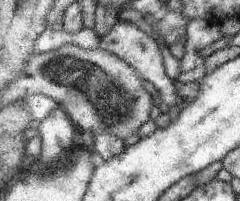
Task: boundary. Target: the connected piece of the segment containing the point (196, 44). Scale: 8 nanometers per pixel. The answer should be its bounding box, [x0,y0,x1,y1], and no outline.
[179,19,220,73]

